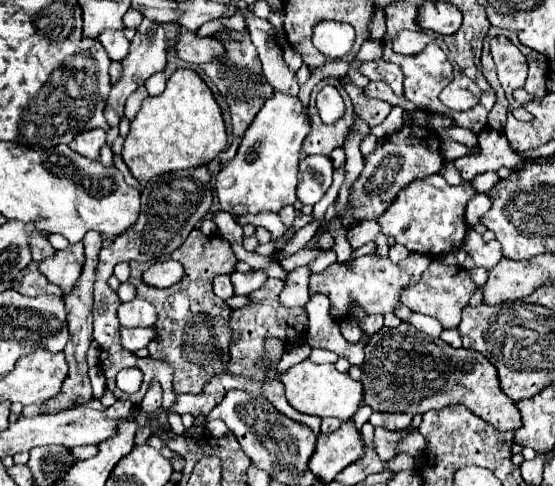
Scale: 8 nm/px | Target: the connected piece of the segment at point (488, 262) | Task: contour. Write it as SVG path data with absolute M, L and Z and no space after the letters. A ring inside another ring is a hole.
M472 229L466 233L466 239L464 239L462 249L472 255L474 263L476 263L478 267L484 267L484 269L496 267L496 263L502 261L502 257L504 257L498 241L484 243L482 237L480 237L476 231L472 231Z

